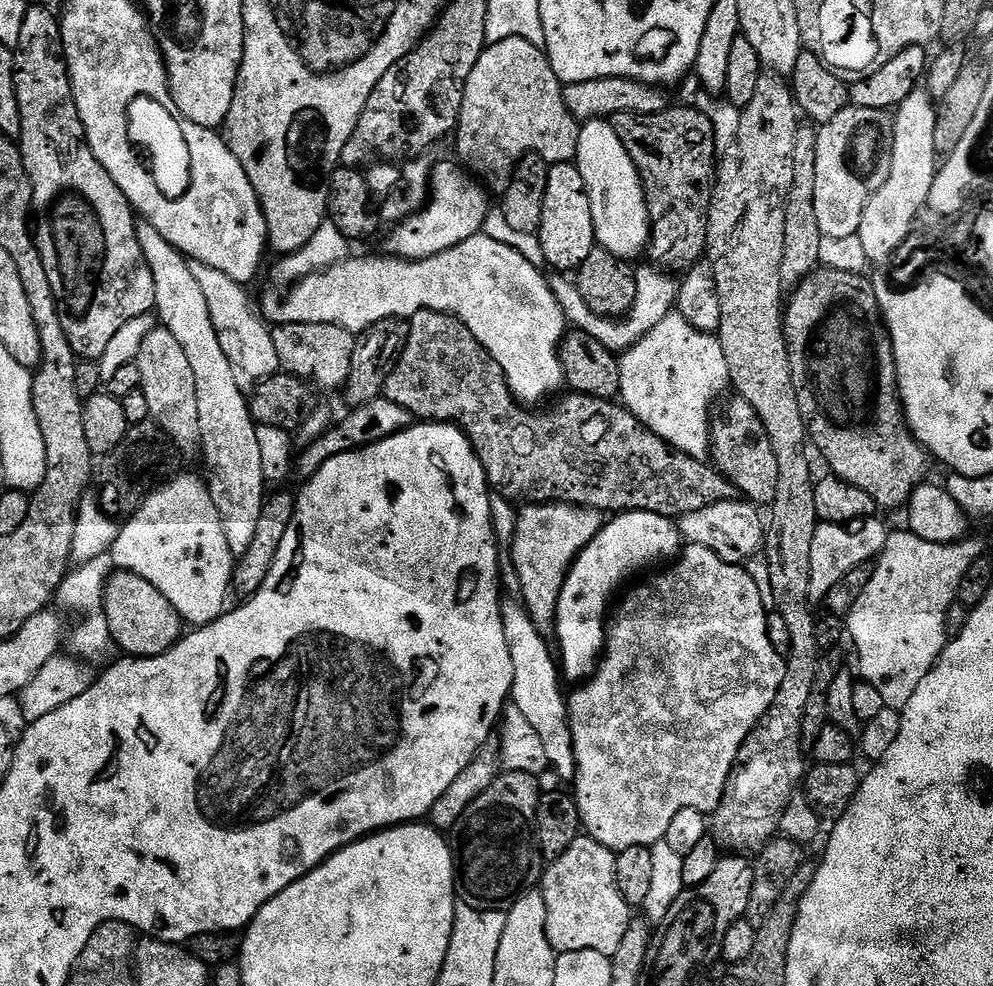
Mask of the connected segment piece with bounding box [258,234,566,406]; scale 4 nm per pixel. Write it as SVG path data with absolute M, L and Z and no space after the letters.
M483 234L466 238L466 242L462 242L458 246L454 246L450 250L442 250L442 254L434 254L430 258L422 258L421 260L402 260L398 256L390 256L387 254L379 254L380 256L357 256L342 261L340 264L335 264L322 271L313 272L303 280L294 284L282 296L278 292L268 292L259 301L259 309L261 315L267 323L274 326L281 324L337 324L346 330L357 334L363 334L369 328L374 327L378 322L383 320L395 320L397 318L410 318L419 312L449 312L452 316L457 316L462 323L470 330L470 334L474 334L474 338L478 338L478 342L482 342L482 346L494 358L494 362L498 362L498 366L502 366L504 378L508 382L508 388L512 391L513 397L521 405L536 406L539 400L547 398L551 392L556 392L561 387L565 387L564 371L560 365L560 342L566 335L566 321L564 319L564 311L558 306L556 295L552 292L552 287L548 285L545 273L540 273L541 269L533 264L531 260L522 258L522 254L518 254L510 246L506 246L502 242L494 242L494 238Z

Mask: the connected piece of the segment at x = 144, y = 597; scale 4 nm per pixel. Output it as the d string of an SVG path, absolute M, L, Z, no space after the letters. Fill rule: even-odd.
M116 570L113 573L108 584L103 585L104 617L113 645L132 658L157 656L174 647L182 639L186 628L178 610L174 610L168 599L150 582L146 582L146 578L138 578L138 574L133 572Z

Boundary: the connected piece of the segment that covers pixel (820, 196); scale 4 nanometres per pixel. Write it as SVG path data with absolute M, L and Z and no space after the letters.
M840 113L840 122L844 128L838 128L838 122L830 118L830 122L819 125L816 134L816 165L814 166L814 215L818 217L818 230L830 238L850 238L860 231L864 207L868 205L870 188L865 181L852 180L848 172L844 172L844 156L842 148L836 148L836 138L848 136L848 114Z

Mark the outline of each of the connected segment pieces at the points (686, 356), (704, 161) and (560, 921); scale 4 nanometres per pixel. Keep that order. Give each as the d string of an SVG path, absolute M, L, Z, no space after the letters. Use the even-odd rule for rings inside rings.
M673 314L662 318L662 322L658 322L658 326L650 329L636 345L619 357L618 363L620 365L619 399L622 401L623 407L635 414L650 431L658 434L668 444L673 444L678 450L682 450L694 458L707 461L710 456L710 411L708 412L708 407L711 406L712 400L719 398L720 392L729 391L730 388L730 370L726 366L726 358L722 354L719 335L694 330L694 326L690 326L690 322L686 322L686 318L682 318L679 314Z
M669 106L663 112L645 116L619 112L610 117L610 123L614 134L622 138L622 146L626 146L626 154L630 154L644 187L644 197L652 219L652 239L646 249L647 255L652 255L651 263L664 270L693 268L701 263L708 246L708 207L712 201L717 170L714 163L717 159L716 132L712 129L711 118L696 108Z
M581 834L557 860L545 867L538 890L546 904L546 938L550 938L550 946L557 952L577 952L578 950L598 950L598 954L611 957L614 950L622 942L630 922L634 919L633 909L628 907L626 898L618 894L618 886L614 878L614 862L616 853L602 846L591 836Z

